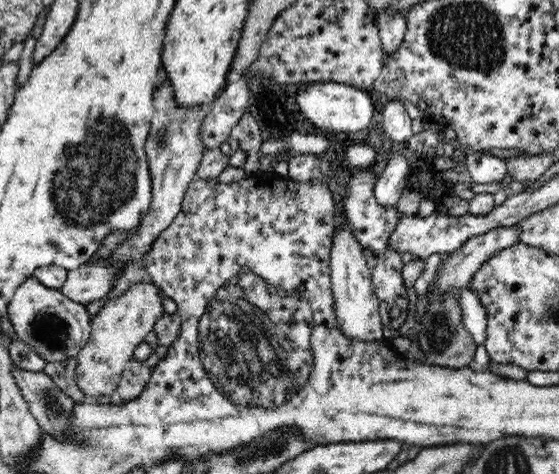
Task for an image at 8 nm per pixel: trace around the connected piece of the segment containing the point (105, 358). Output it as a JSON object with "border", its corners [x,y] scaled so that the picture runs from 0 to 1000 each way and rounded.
{"border":[[[259,584],[234,601],[215,629],[191,635],[165,671],[159,719],[134,755],[138,812],[157,833],[157,842],[202,833],[224,770],[238,755],[240,736],[275,696],[281,673],[297,660],[292,654],[292,627],[290,612]]]}

